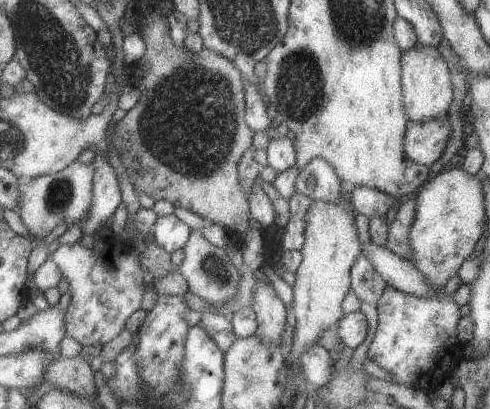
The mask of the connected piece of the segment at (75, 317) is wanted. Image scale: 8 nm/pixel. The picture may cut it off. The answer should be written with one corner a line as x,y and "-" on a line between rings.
125,232
118,237
110,235
104,237
104,247
101,249
86,248
80,241
69,244
60,244
58,248
48,257
58,266
63,277
68,283
67,294
70,296
66,312
63,314
65,335
75,339
81,347
85,345
101,345
114,339
124,328
126,319
140,308
142,295
149,285
144,283
145,262
135,248
135,241
132,233
127,233
127,238
132,241
125,241

